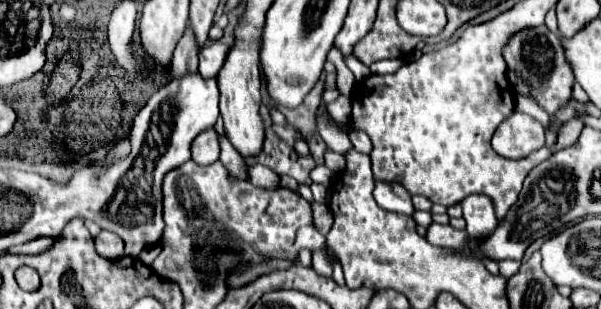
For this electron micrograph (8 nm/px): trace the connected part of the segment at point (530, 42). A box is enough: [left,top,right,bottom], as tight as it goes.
[503,24,573,112]

